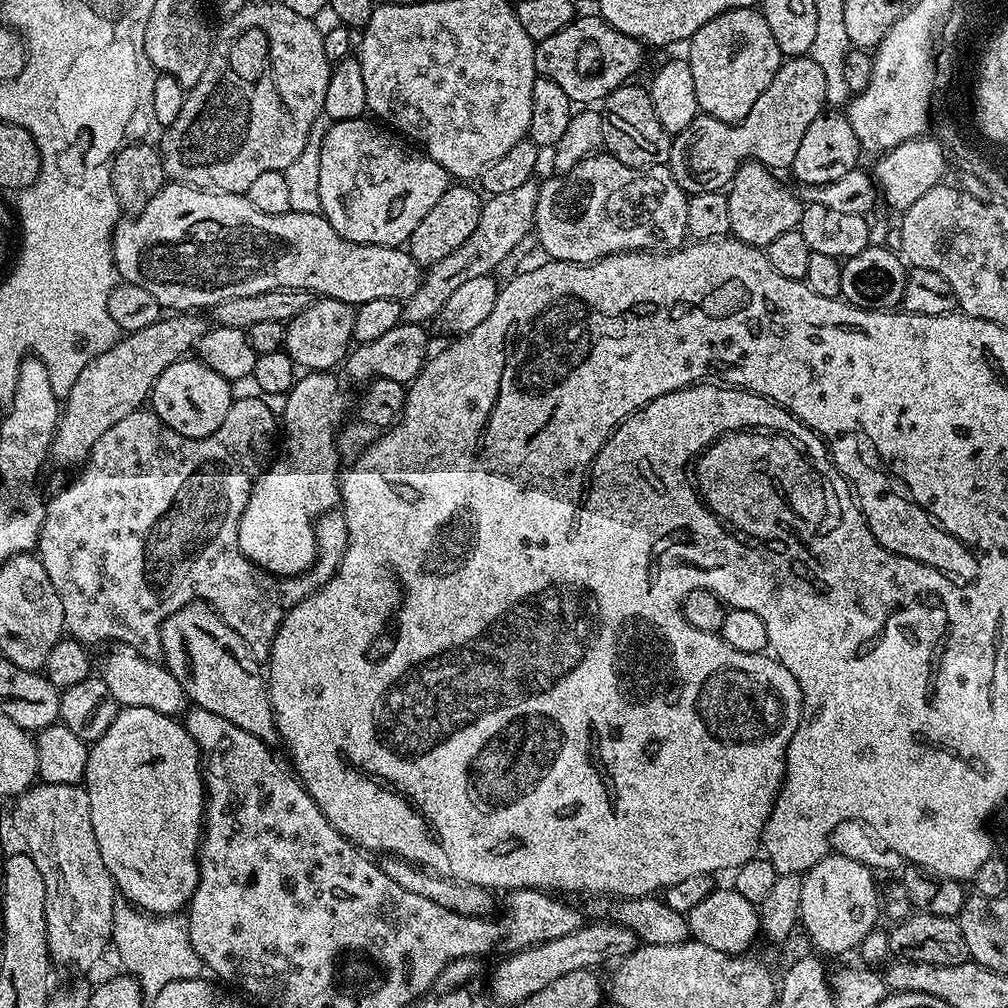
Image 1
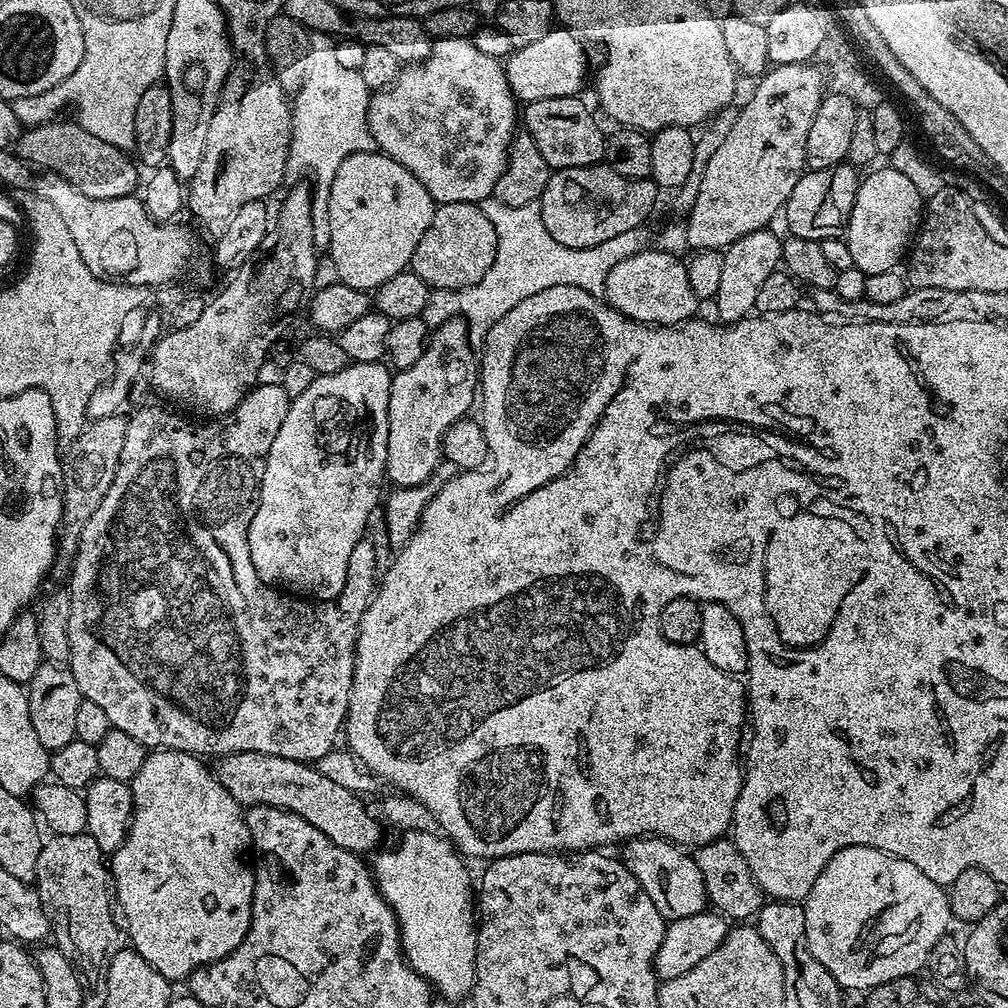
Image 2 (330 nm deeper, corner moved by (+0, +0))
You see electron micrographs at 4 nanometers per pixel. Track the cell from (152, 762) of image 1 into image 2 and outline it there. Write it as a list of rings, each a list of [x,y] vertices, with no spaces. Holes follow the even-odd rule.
[[[169,748],[149,751],[142,770],[130,781],[132,822],[128,839],[110,856],[114,900],[127,939],[129,936],[134,951],[170,982],[187,981],[194,970],[226,958],[250,930],[256,877],[248,857],[245,813],[215,771],[204,764],[201,757],[188,752]]]

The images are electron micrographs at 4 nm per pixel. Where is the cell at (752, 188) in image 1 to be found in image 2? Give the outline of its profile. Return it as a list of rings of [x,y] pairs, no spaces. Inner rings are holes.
[[[768,228],[754,230],[754,234],[746,234],[729,248],[723,249],[723,254],[722,279],[718,285],[718,294],[714,298],[714,305],[716,304],[716,312],[720,315],[717,317],[723,323],[737,324],[739,320],[753,315],[762,282],[766,282],[766,278],[770,278],[770,274],[781,267],[782,240]]]

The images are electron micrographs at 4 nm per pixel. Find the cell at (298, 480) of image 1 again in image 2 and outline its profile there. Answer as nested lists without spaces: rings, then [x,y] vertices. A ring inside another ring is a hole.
[[[350,362],[345,368],[338,370],[338,374],[317,376],[314,382],[310,382],[309,388],[304,393],[291,397],[286,418],[282,421],[282,426],[278,426],[278,435],[270,445],[270,454],[266,458],[266,466],[262,474],[258,506],[248,527],[250,562],[254,562],[254,570],[258,570],[258,578],[262,578],[262,582],[271,584],[273,588],[279,588],[285,593],[311,598],[321,603],[336,600],[338,594],[342,592],[342,586],[346,586],[346,570],[350,562],[350,554],[354,546],[358,546],[358,542],[365,539],[367,532],[364,531],[368,528],[368,519],[371,518],[375,508],[377,511],[382,500],[380,487],[386,484],[386,450],[388,449],[388,415],[392,378],[393,373],[387,363],[353,364]]]

